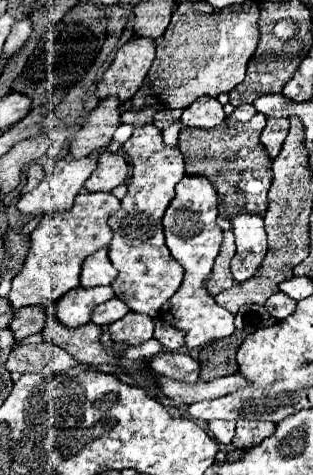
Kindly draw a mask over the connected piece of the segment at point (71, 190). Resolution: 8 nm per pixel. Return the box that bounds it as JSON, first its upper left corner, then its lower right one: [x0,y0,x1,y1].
[17,154,97,216]

